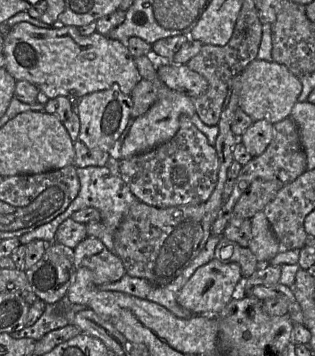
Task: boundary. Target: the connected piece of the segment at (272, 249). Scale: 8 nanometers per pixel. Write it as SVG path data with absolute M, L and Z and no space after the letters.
M263 211L251 218L249 249L261 265L269 265L271 259L282 249Z

